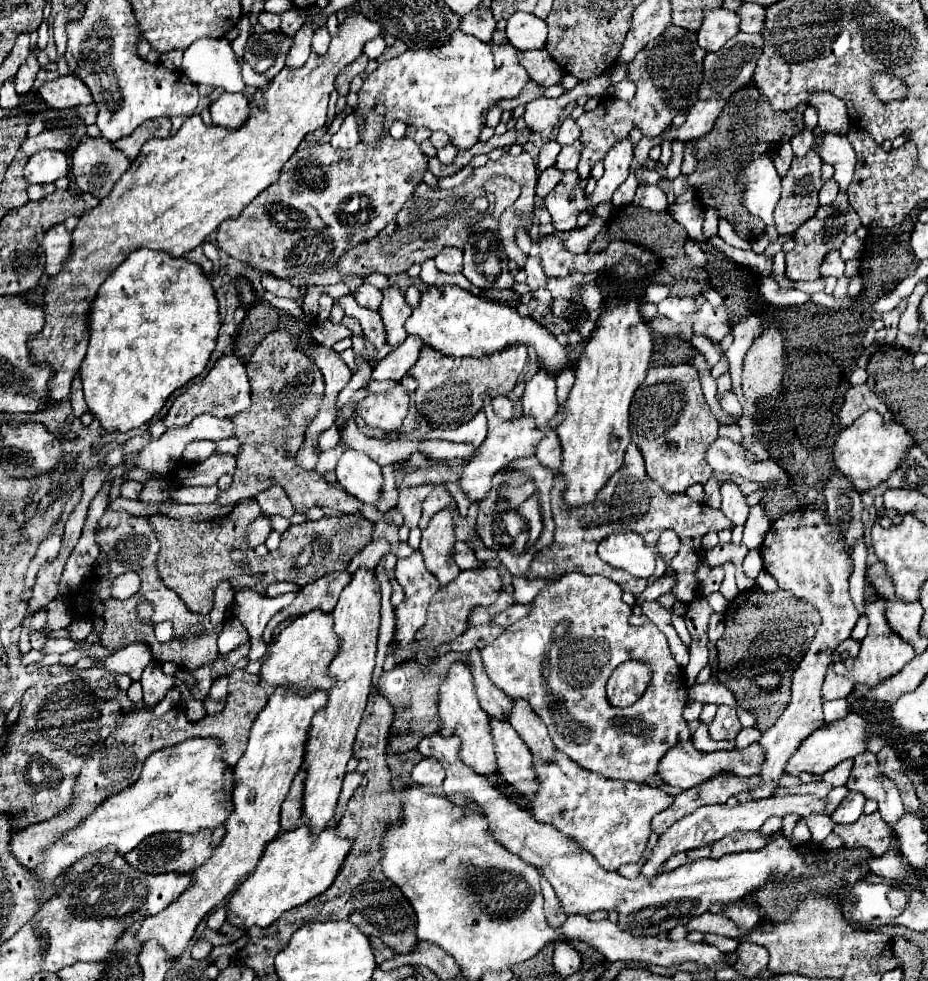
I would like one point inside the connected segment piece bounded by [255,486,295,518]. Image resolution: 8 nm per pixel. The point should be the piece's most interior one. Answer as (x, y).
(278, 503)

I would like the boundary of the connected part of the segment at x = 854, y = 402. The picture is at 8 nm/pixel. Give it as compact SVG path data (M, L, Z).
M867 384L861 386L851 386L845 394L845 402L839 414L839 422L843 428L851 426L863 412L867 410L875 410L879 414L887 414L889 408L885 406L885 402L881 398L877 398L877 394L873 390L869 390Z

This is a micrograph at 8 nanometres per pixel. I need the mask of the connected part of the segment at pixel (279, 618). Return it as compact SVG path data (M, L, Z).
M329 572L321 578L317 578L315 582L307 584L305 588L301 588L301 592L297 594L297 598L293 600L291 606L283 608L281 612L277 612L265 626L263 632L263 642L267 644L273 638L273 630L287 620L287 616L299 614L299 612L309 612L309 610L321 610L325 614L329 614L333 610L333 596L341 594L341 588L345 588L345 584L349 584L351 574L349 572Z

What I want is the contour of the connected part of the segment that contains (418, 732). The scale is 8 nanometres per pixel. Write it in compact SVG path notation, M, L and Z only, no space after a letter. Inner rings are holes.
M451 652L451 654L437 658L433 664L421 664L417 660L407 660L403 664L397 664L393 670L381 674L379 684L375 686L375 692L385 696L385 700L389 700L393 708L393 722L389 728L389 750L393 754L407 754L415 750L417 744L425 736L431 736L441 728L441 722L437 720L437 690L439 690L439 684L447 668L455 660L467 662L467 654Z

